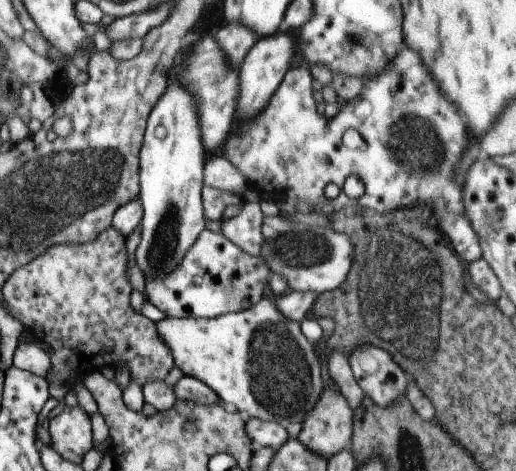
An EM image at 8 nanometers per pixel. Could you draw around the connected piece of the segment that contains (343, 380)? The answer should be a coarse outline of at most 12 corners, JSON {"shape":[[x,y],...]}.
{"shape":[[332,350],[328,370],[354,411],[366,395],[349,356]]}

